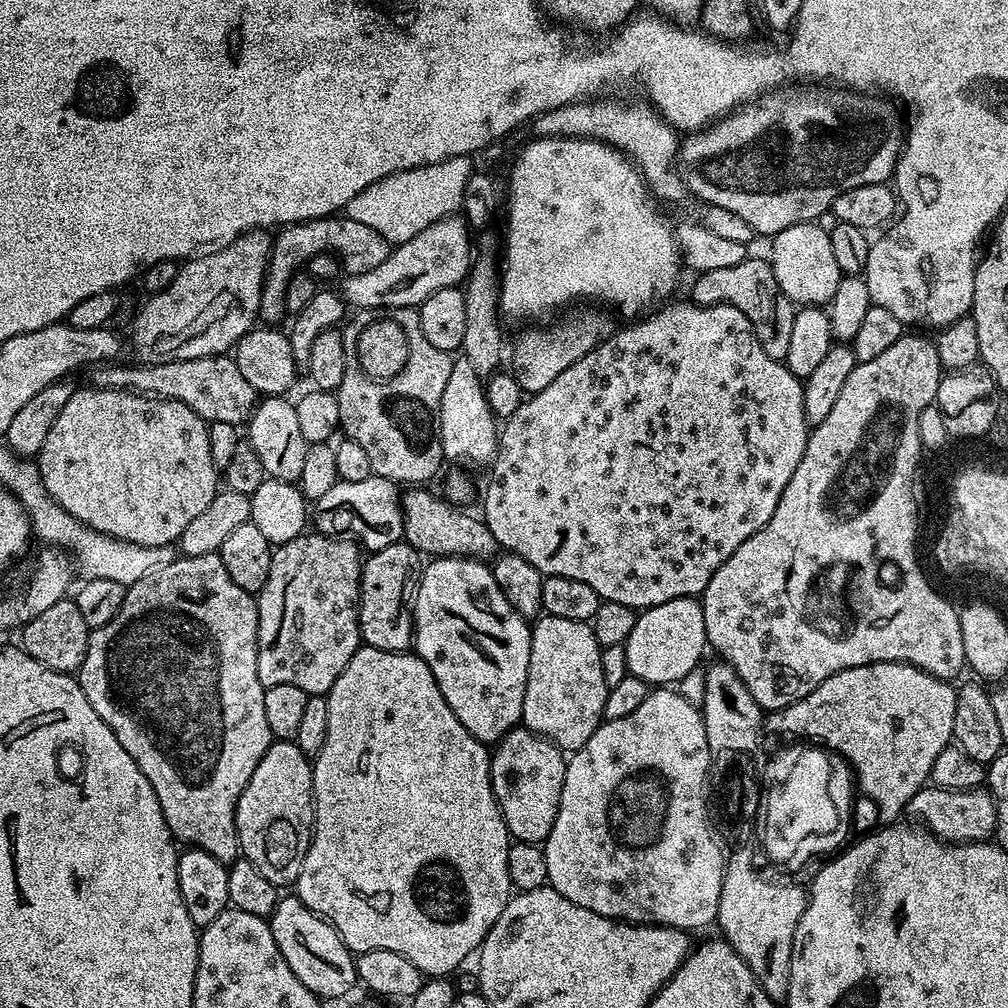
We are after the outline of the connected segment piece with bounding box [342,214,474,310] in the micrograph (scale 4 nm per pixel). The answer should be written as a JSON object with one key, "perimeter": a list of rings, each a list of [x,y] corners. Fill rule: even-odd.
{"perimeter":[[[463,215],[444,216],[426,226],[422,234],[414,234],[410,242],[395,245],[382,266],[366,270],[366,274],[345,275],[342,295],[353,309],[416,308],[438,290],[455,288],[465,283],[474,259],[474,244],[468,241],[470,225]]]}

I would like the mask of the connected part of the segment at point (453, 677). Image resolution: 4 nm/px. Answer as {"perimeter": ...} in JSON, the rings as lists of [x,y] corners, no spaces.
{"perimeter":[[[441,556],[423,565],[416,601],[412,607],[414,651],[430,666],[438,690],[446,698],[450,710],[486,746],[499,745],[506,733],[522,720],[522,702],[526,694],[526,678],[530,670],[530,642],[532,629],[529,621],[520,616],[494,582],[491,567],[485,561],[470,556]]]}

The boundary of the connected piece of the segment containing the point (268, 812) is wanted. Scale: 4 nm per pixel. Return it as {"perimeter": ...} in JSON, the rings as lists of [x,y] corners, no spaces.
{"perimeter":[[[276,740],[266,750],[266,754],[262,754],[262,762],[258,762],[254,774],[248,779],[248,784],[238,798],[236,829],[243,859],[258,866],[258,870],[262,870],[262,875],[270,878],[270,882],[278,886],[295,885],[312,841],[313,823],[312,764],[309,757],[305,756],[303,750],[293,741]]]}

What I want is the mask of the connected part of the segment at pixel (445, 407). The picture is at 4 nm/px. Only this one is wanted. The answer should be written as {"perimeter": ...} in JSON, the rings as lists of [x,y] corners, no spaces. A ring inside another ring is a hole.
{"perimeter":[[[467,358],[453,359],[450,366],[450,379],[446,382],[446,390],[442,390],[442,406],[440,407],[440,437],[442,438],[442,450],[444,451],[445,461],[451,462],[456,466],[468,466],[464,464],[484,464],[484,466],[491,465],[492,461],[496,458],[496,446],[498,443],[498,421],[493,416],[490,406],[486,402],[486,394],[484,393],[484,380],[478,374],[474,374],[474,366],[470,366]]]}

